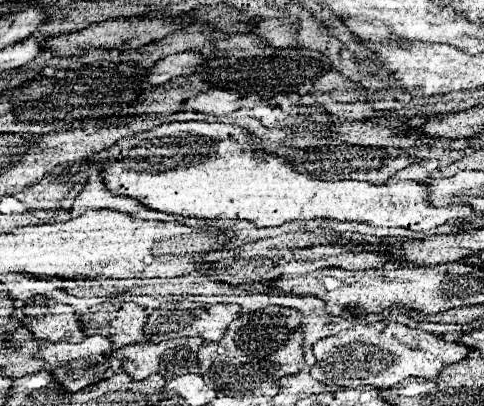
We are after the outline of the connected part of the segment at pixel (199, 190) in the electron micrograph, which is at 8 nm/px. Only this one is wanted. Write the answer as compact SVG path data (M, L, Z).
M170 122L160 128L132 134L120 144L90 156L90 164L98 162L102 182L108 192L116 196L130 196L146 208L170 212L180 216L204 220L248 220L256 228L280 226L292 220L338 220L338 222L366 222L370 226L402 226L410 230L430 230L452 222L452 216L432 216L432 206L426 202L426 184L394 180L386 184L366 184L354 180L320 182L306 174L298 174L286 162L266 152L250 150L250 136L236 124L208 124L208 122Z

